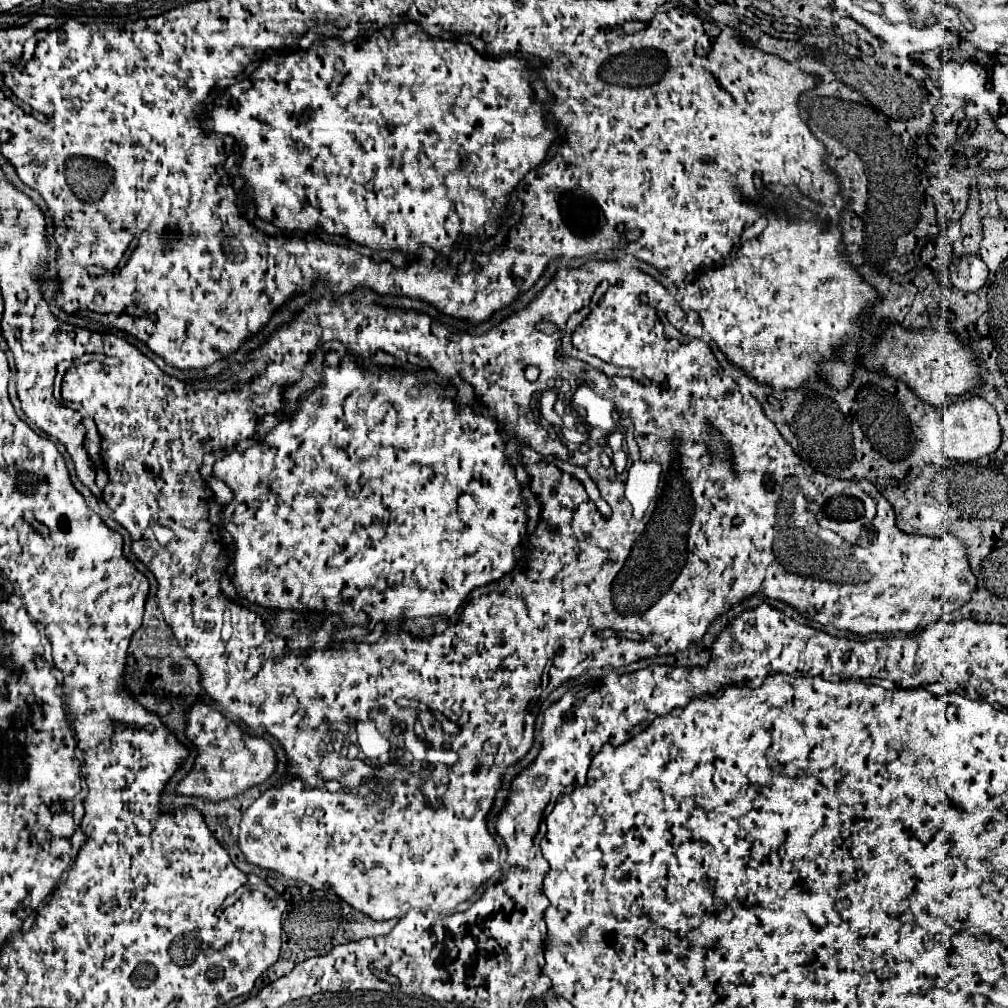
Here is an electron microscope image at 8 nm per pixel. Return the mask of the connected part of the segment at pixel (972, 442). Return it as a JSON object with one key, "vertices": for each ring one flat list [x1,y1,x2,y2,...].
{"vertices":[[975,395,945,407,943,417,939,421,939,449,949,459,975,461,987,453,993,453,999,447,999,441,1001,441,1001,429,997,423,997,411,985,397]]}

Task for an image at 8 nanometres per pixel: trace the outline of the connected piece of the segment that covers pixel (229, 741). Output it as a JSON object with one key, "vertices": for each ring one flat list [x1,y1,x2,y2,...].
{"vertices":[[195,707,195,711,191,711,187,717,187,737,199,749,199,755,193,771,177,787,181,795,197,795,209,801,229,799,265,781,275,771,273,747,265,739,247,735,211,707]]}

